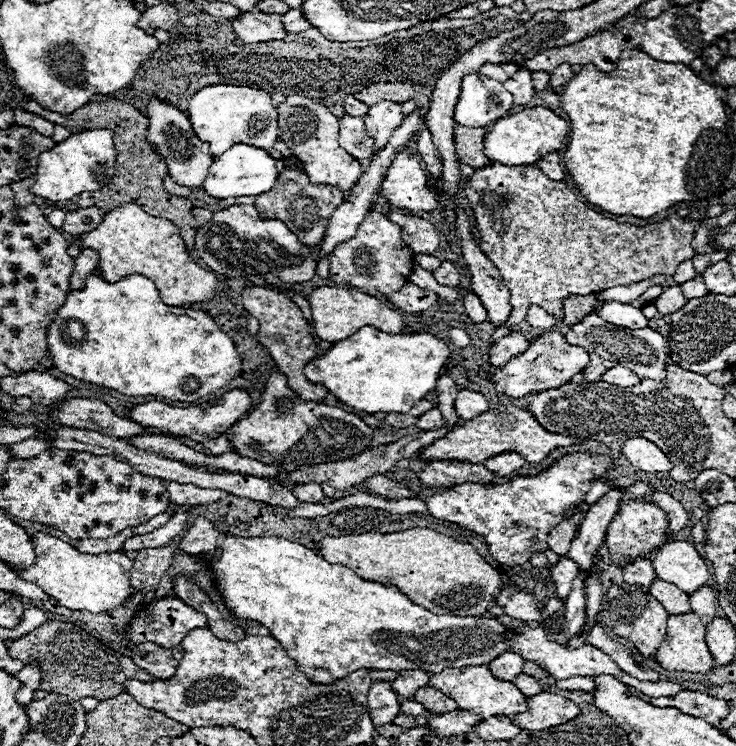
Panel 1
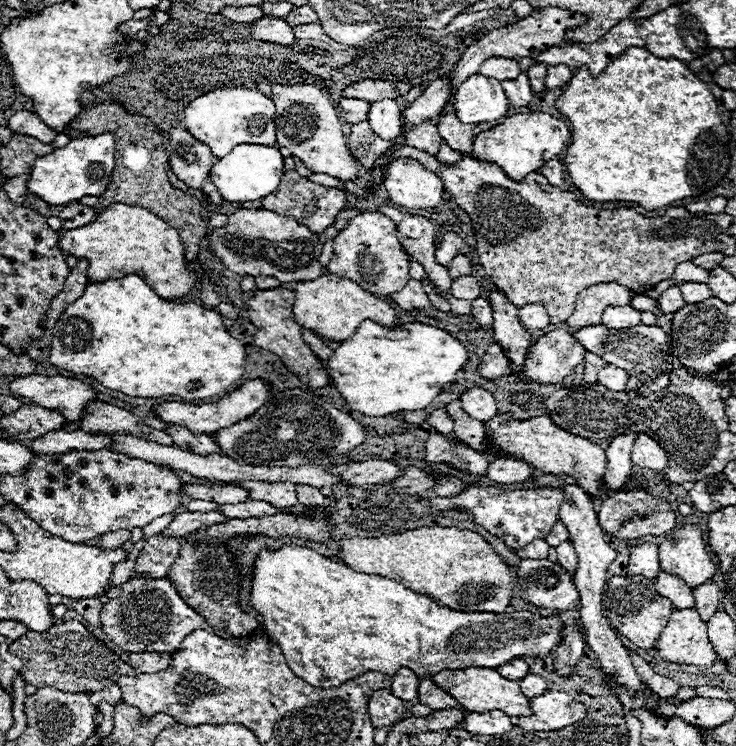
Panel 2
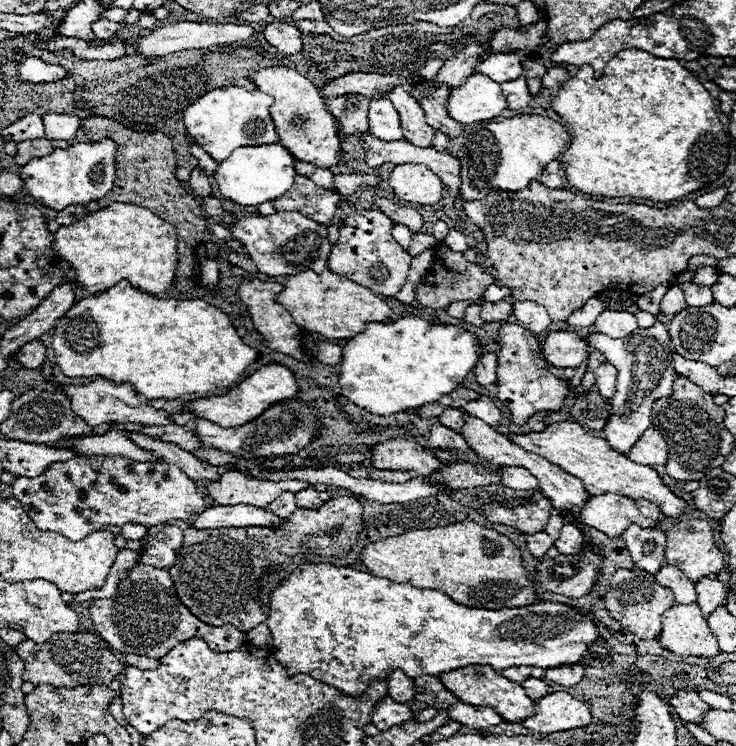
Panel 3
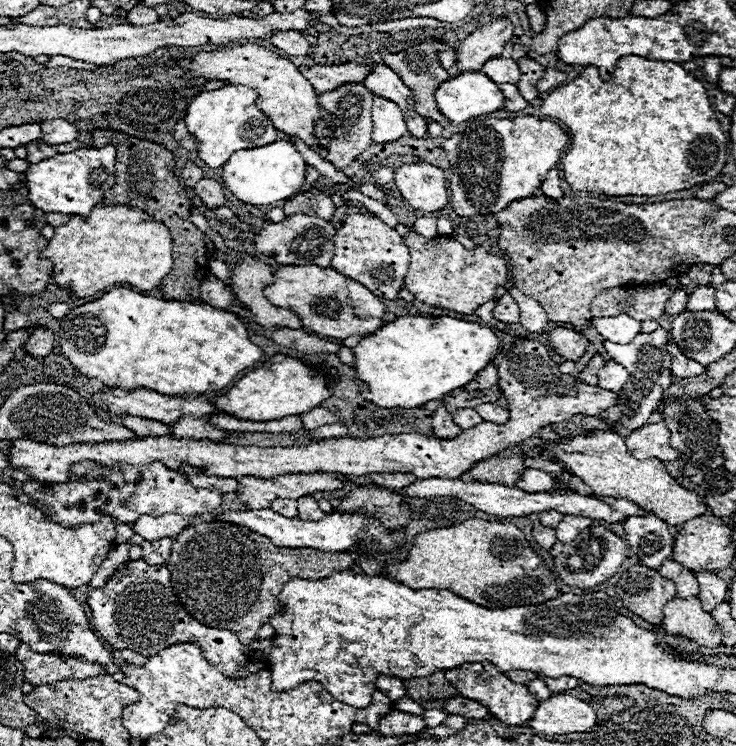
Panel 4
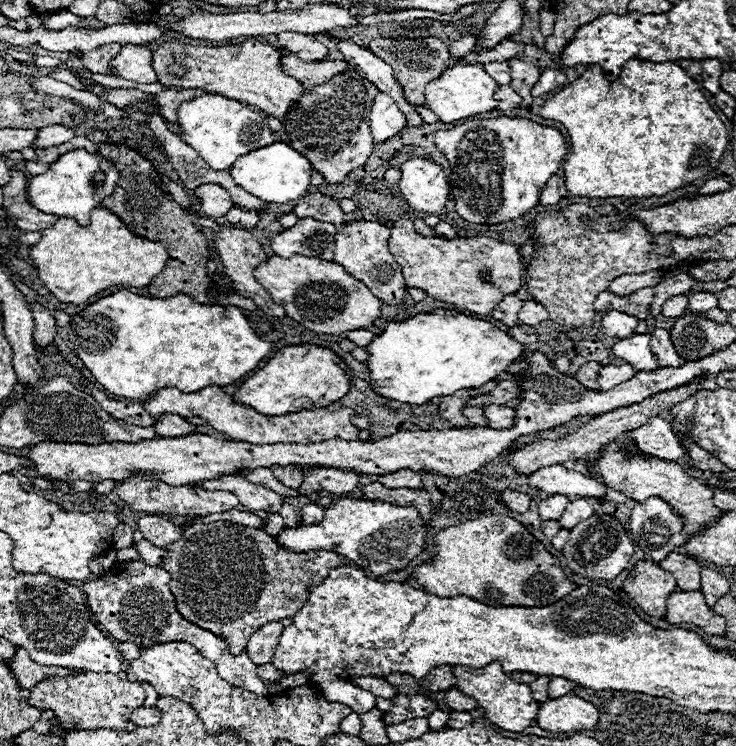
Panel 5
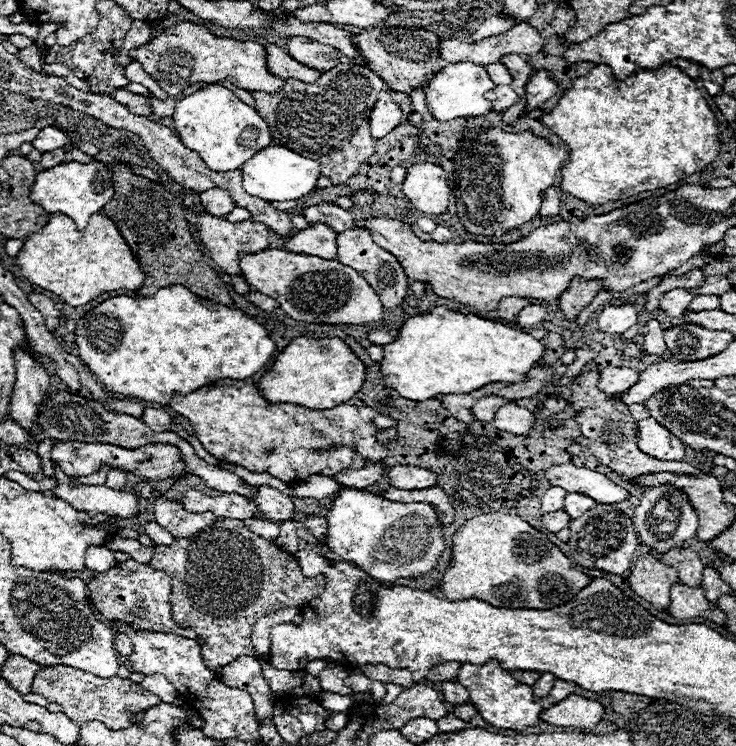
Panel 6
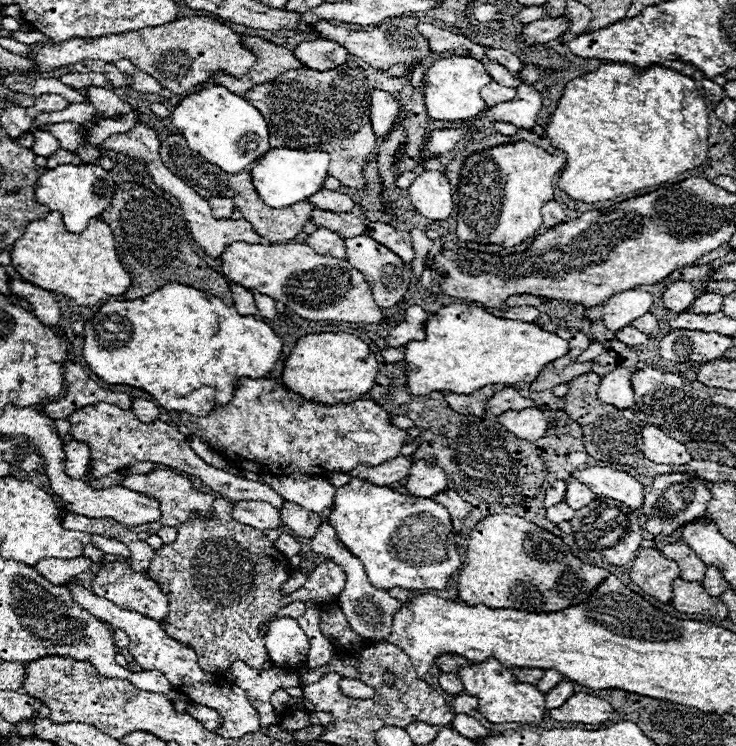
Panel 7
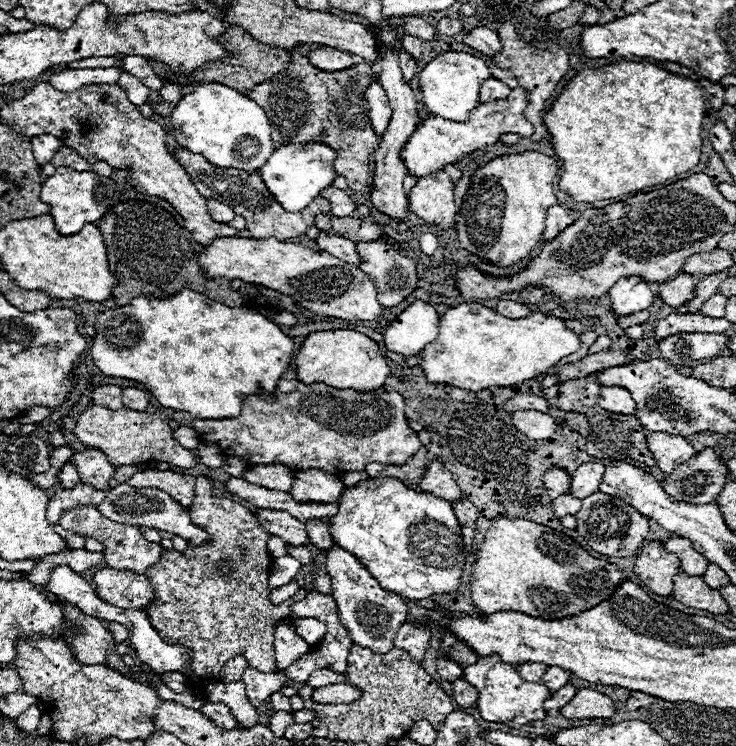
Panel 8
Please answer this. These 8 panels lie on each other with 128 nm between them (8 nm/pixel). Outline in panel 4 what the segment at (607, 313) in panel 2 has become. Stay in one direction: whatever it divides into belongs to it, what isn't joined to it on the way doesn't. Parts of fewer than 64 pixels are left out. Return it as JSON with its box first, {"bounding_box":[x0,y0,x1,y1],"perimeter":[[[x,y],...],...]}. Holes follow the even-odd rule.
{"bounding_box":[592,314,640,344],"perimeter":[[[618,314],[618,316],[606,316],[606,318],[594,318],[592,326],[610,342],[616,344],[628,344],[638,332],[640,332],[640,322],[630,318],[628,314]]]}

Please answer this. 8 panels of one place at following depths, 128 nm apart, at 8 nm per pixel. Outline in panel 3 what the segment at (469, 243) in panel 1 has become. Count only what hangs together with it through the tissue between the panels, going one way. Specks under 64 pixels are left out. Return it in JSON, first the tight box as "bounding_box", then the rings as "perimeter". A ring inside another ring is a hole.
{"bounding_box":[498,322,568,426],"perimeter":[[[504,322],[498,332],[498,398],[510,410],[512,424],[522,426],[530,416],[542,410],[560,410],[568,398],[568,380],[560,380],[550,372],[550,366],[542,354],[540,342],[534,334],[518,324]]]}

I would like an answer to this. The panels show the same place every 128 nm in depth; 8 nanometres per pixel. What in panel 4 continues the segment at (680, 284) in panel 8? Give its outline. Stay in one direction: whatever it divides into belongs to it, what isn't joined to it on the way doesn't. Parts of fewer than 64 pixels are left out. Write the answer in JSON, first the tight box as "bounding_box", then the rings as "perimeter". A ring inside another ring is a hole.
{"bounding_box":[664,290,688,316],"perimeter":[[[684,290],[674,292],[674,294],[668,298],[668,302],[666,302],[664,314],[668,314],[668,316],[676,316],[676,314],[684,312],[684,310],[686,310],[686,298],[688,298],[688,294],[686,294]]]}

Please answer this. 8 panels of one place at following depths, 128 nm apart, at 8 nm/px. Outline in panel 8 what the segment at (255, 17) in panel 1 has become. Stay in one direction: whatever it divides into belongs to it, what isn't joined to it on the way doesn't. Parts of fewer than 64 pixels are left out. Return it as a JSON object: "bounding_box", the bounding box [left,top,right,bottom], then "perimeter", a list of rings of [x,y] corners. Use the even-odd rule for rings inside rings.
{"bounding_box":[308,46,354,72],"perimeter":[[[328,46],[312,50],[308,54],[308,58],[316,68],[326,70],[326,72],[338,72],[338,70],[346,70],[346,68],[354,66],[354,62],[352,62],[348,52],[342,52],[342,50],[336,50],[336,48],[328,48]]]}

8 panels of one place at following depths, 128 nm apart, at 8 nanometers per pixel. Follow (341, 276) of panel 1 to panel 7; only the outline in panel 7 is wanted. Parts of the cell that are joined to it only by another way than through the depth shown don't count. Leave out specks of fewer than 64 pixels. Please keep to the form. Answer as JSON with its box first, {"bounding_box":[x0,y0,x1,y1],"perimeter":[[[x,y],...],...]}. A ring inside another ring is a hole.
{"bounding_box":[346,234,412,308],"perimeter":[[[366,234],[356,236],[356,238],[346,238],[346,252],[348,252],[348,262],[366,276],[378,306],[390,308],[390,306],[398,304],[404,298],[404,294],[408,292],[410,280],[412,280],[412,270],[410,270],[410,266],[406,266],[402,262],[400,256],[396,256],[392,250],[378,244],[376,240],[372,240]]]}

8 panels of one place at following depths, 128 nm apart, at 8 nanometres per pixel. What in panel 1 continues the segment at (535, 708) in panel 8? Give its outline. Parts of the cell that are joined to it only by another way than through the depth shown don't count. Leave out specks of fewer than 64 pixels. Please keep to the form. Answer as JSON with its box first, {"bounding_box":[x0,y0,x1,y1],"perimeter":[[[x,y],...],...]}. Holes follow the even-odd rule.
{"bounding_box":[430,666,528,720],"perimeter":[[[466,666],[466,668],[444,668],[438,674],[430,676],[430,682],[434,688],[442,688],[446,696],[454,696],[458,708],[468,710],[472,714],[478,714],[482,720],[486,716],[514,716],[520,712],[528,712],[528,698],[514,686],[514,682],[498,680],[492,676],[488,666]]]}

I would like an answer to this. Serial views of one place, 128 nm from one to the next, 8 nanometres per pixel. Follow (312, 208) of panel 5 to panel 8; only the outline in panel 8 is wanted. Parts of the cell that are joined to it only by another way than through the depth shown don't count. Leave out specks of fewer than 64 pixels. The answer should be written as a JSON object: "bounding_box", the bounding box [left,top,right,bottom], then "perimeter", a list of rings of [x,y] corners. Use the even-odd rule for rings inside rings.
{"bounding_box":[316,214,384,242],"perimeter":[[[318,214],[316,216],[316,226],[332,236],[346,236],[354,242],[362,242],[362,240],[378,240],[380,234],[384,232],[378,224],[372,222],[364,222],[358,218],[336,218],[336,216],[326,216],[326,214]]]}

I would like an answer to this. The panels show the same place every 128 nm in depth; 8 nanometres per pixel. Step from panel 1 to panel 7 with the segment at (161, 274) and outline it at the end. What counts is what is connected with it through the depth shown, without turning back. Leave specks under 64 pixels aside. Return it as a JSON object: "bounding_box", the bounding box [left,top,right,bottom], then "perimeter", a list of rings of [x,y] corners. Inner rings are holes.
{"bounding_box":[10,212,130,306],"perimeter":[[[50,212],[46,218],[26,224],[24,234],[10,248],[10,258],[12,268],[22,280],[48,292],[64,294],[78,306],[94,306],[108,296],[124,294],[130,286],[130,276],[114,250],[112,230],[106,222],[96,218],[90,220],[86,230],[70,234],[64,230],[62,216]]]}

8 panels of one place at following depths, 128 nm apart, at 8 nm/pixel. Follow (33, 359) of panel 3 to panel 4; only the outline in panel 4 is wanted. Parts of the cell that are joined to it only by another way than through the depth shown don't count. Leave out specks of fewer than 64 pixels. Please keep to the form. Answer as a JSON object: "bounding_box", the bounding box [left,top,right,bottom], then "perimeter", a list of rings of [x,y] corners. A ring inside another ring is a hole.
{"bounding_box":[28,324,54,356],"perimeter":[[[36,324],[30,338],[28,338],[28,354],[30,356],[48,356],[54,348],[54,332]]]}

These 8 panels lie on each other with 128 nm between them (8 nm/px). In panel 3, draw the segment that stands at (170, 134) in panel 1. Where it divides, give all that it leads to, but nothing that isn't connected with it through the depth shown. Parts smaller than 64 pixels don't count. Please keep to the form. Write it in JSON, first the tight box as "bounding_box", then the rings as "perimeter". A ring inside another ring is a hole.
{"bounding_box":[188,170,212,198],"perimeter":[[[192,170],[192,178],[188,180],[188,184],[198,196],[202,196],[202,198],[212,196],[212,184],[210,184],[210,180],[208,180],[208,176],[204,172]]]}

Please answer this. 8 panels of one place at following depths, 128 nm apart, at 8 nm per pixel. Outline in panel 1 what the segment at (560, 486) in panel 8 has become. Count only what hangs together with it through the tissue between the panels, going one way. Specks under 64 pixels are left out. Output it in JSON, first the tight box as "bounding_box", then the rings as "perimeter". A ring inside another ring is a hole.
{"bounding_box":[548,513,584,554],"perimeter":[[[584,513],[576,514],[570,520],[562,520],[558,526],[554,526],[548,536],[548,548],[556,554],[568,554],[570,542],[576,534],[576,522],[582,522],[584,516]]]}

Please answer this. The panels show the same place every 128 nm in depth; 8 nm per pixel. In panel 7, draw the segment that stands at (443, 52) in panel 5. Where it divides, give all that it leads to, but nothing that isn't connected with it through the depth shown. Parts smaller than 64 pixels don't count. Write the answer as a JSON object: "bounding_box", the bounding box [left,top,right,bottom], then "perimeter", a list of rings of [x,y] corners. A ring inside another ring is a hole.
{"bounding_box":[310,16,430,68],"perimeter":[[[402,16],[402,18],[392,18],[386,20],[380,26],[372,26],[368,30],[346,30],[342,26],[334,26],[328,20],[314,20],[310,26],[314,28],[314,32],[318,32],[318,36],[322,40],[330,40],[336,44],[342,44],[342,48],[346,48],[352,56],[357,56],[368,63],[372,68],[390,68],[394,64],[406,64],[408,68],[414,66],[416,60],[424,60],[430,52],[426,40],[418,34],[416,30],[416,18],[410,16]]]}

